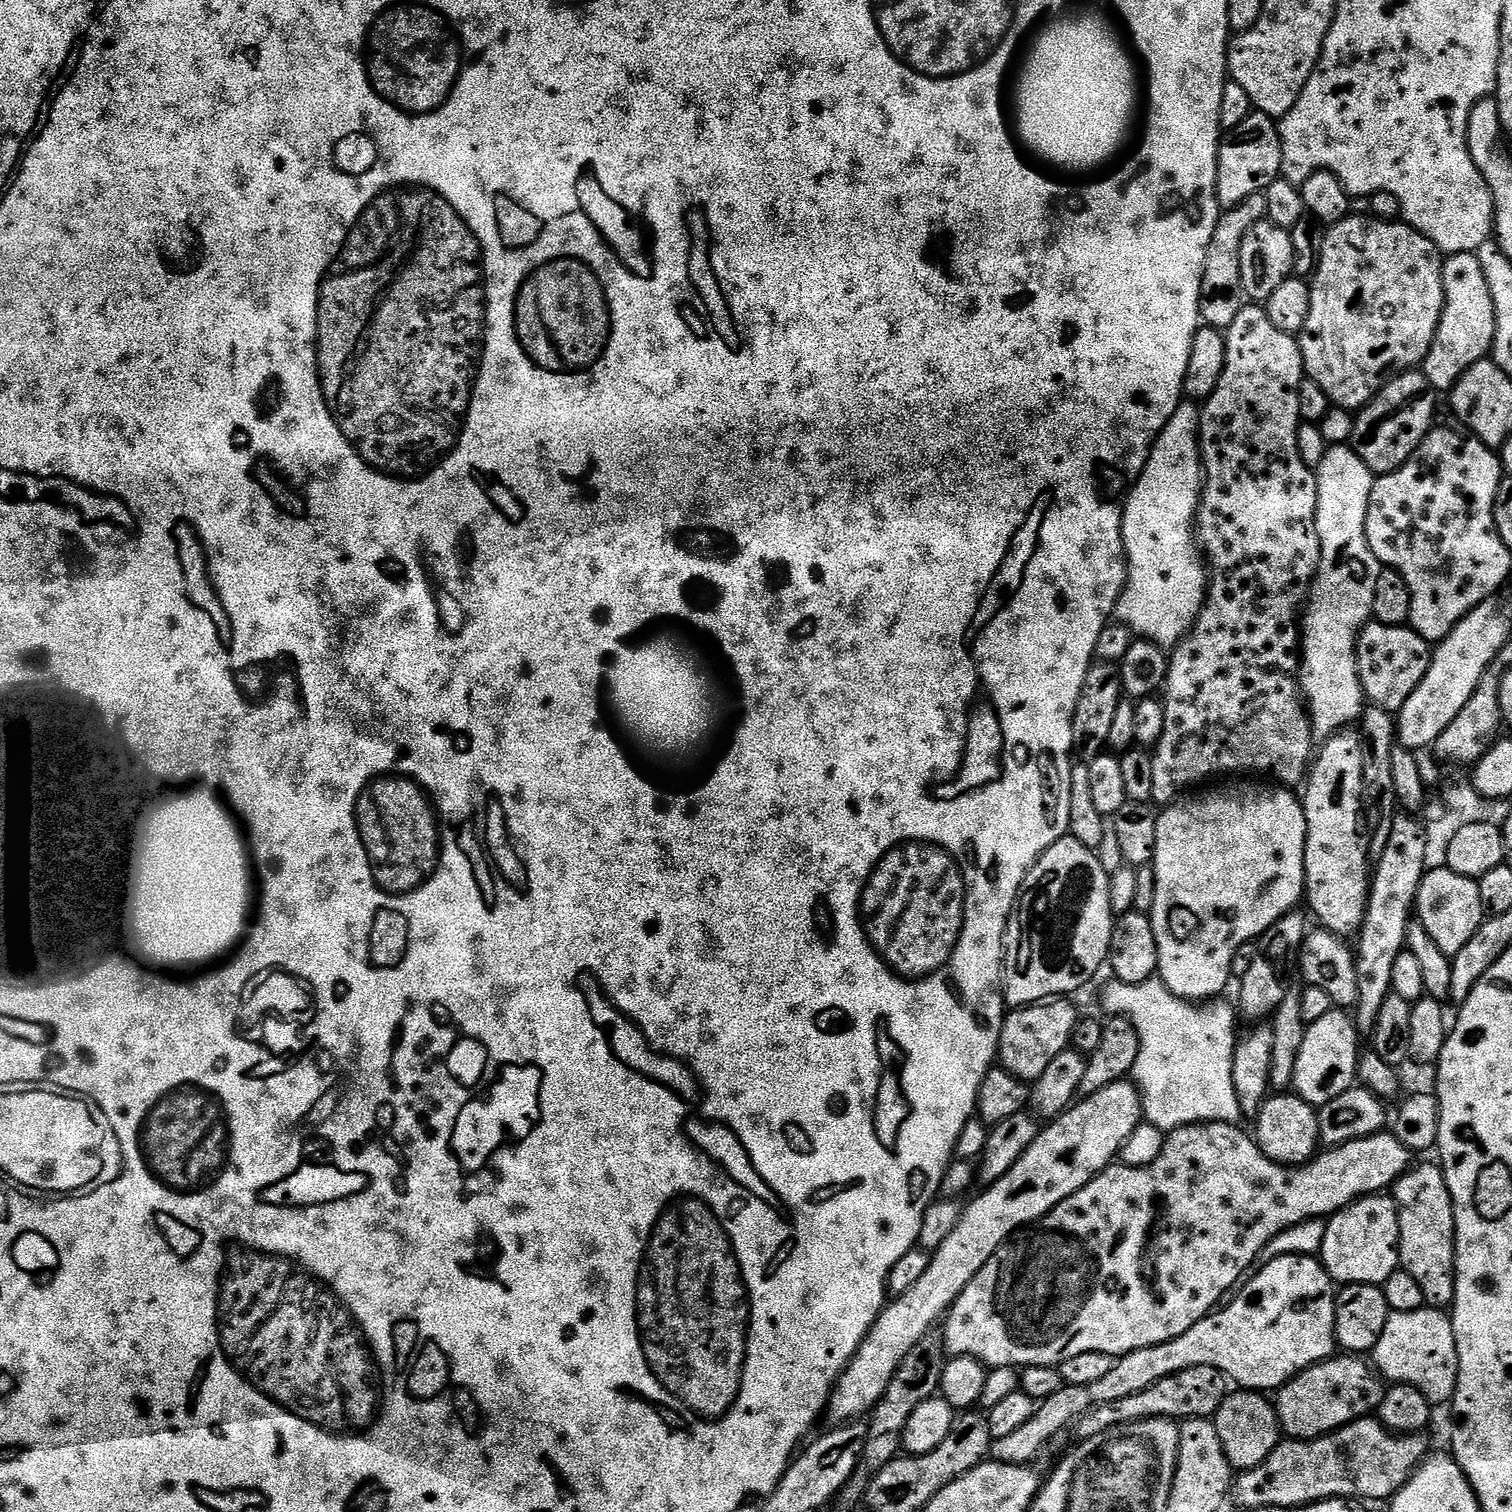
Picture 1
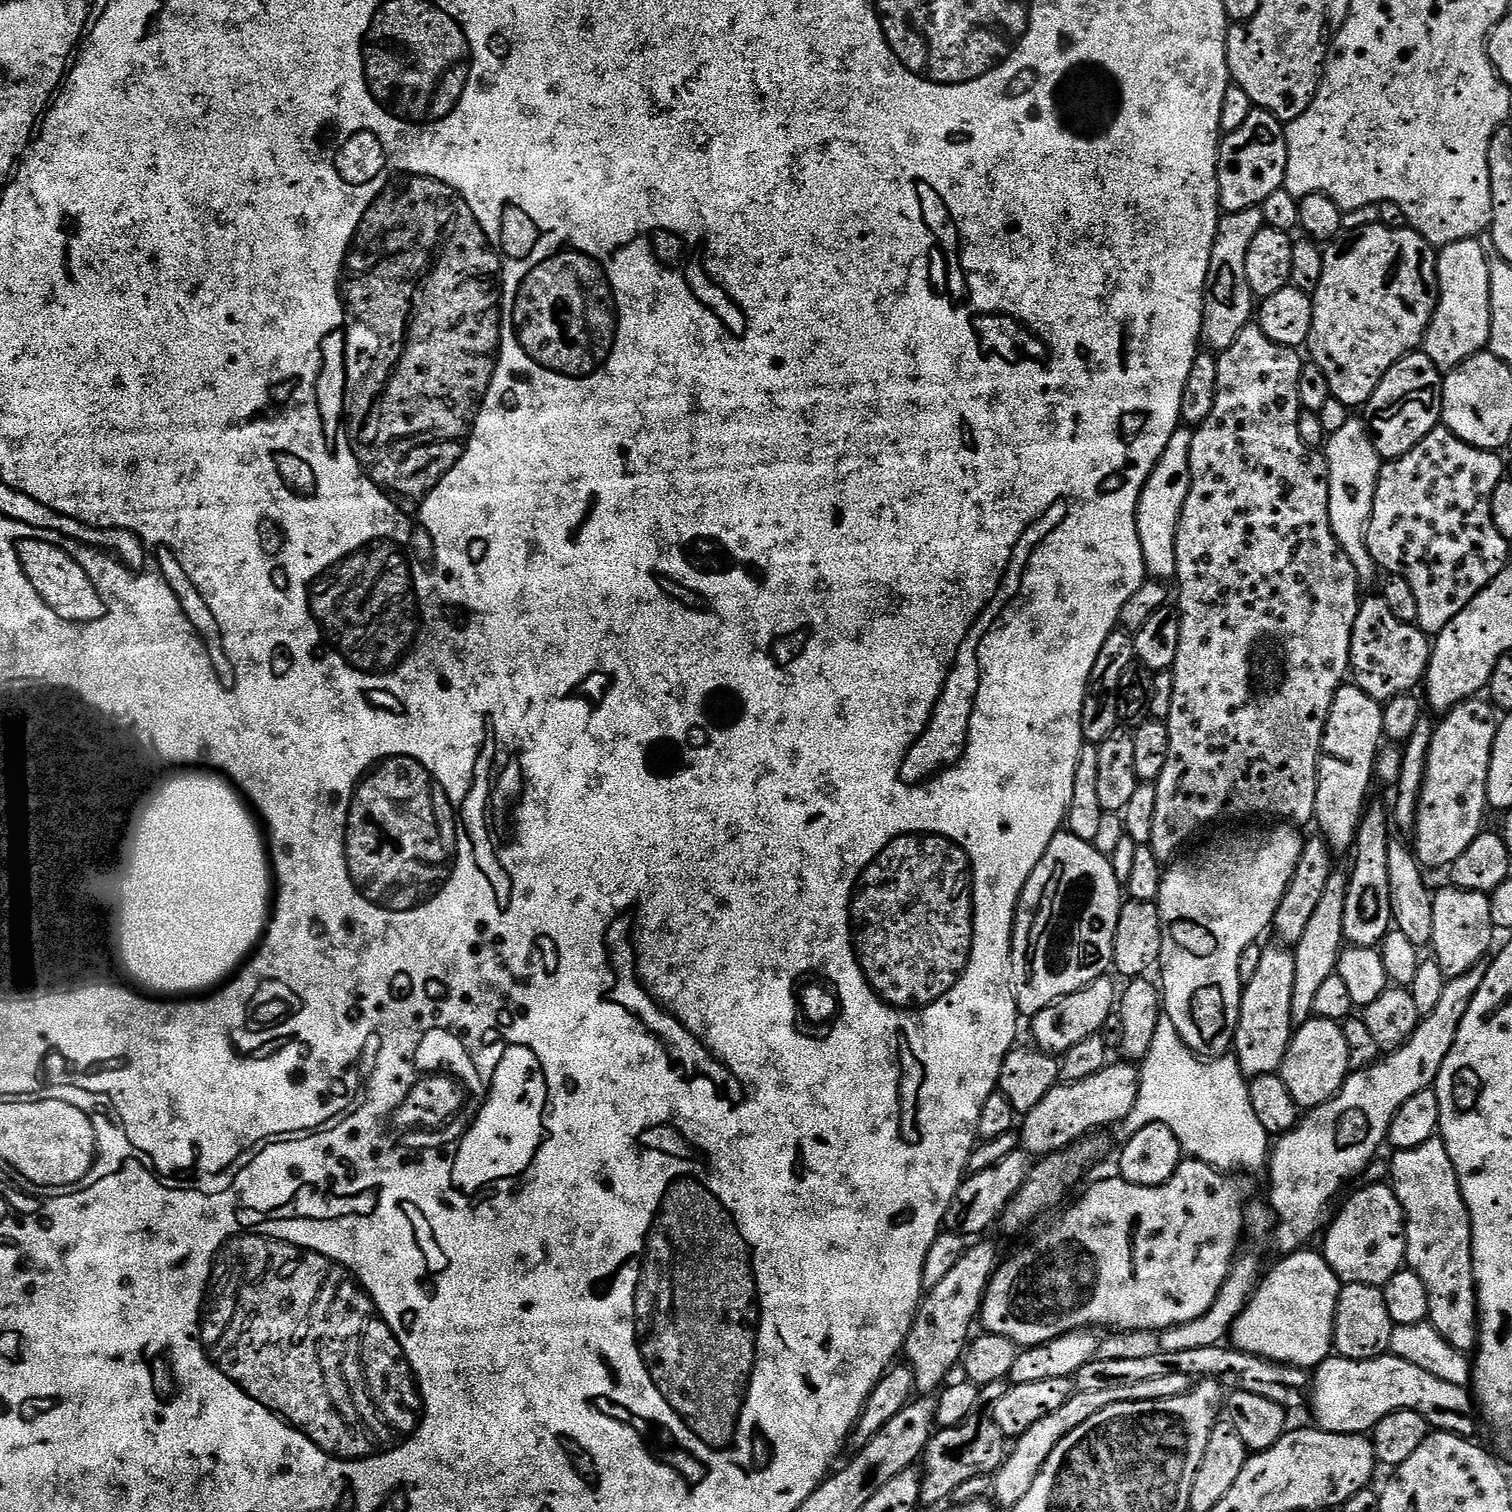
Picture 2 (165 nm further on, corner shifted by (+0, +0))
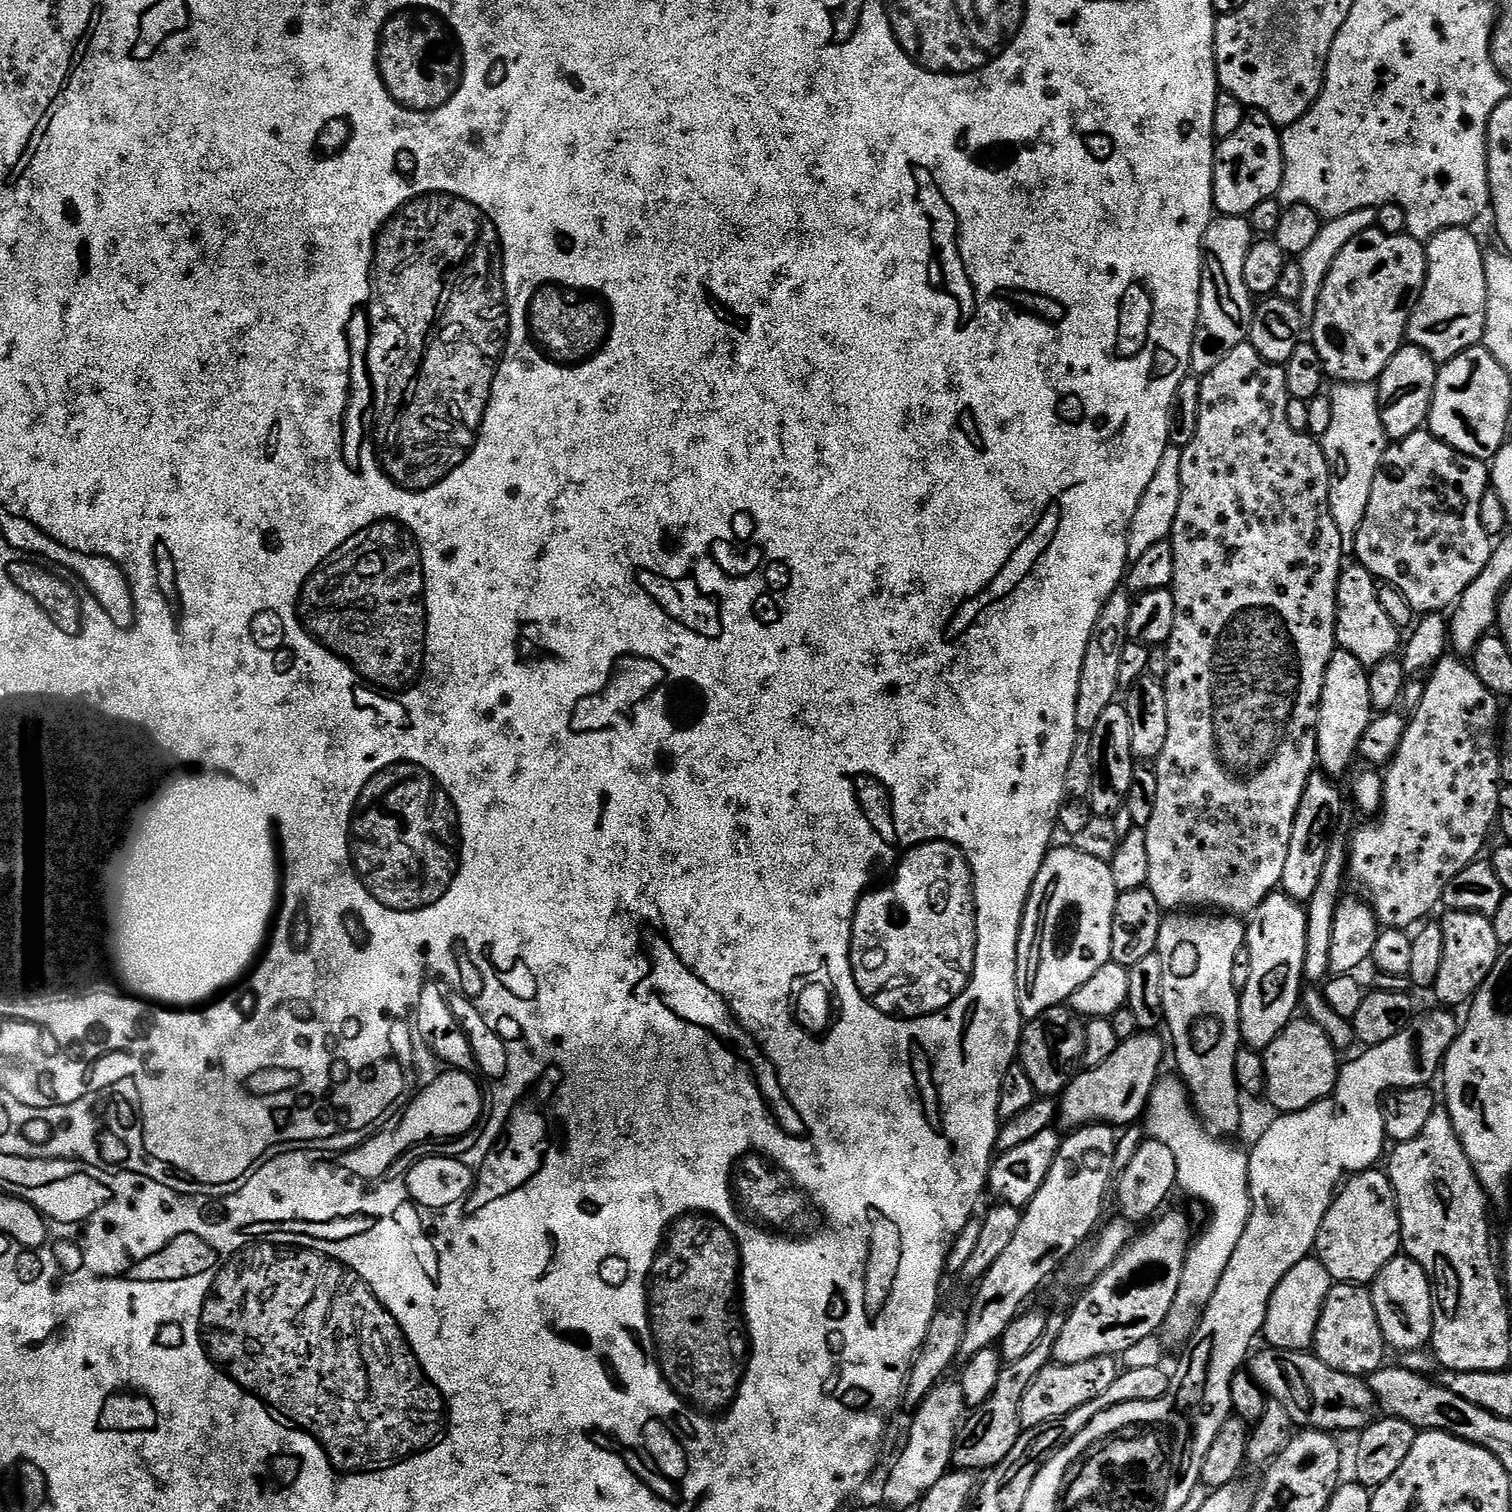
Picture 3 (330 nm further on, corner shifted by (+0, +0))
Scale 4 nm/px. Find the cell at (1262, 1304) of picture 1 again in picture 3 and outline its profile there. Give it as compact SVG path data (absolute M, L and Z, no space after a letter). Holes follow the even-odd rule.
M1309 1258L1298 1262L1282 1282L1274 1290L1270 1298L1270 1306L1266 1310L1266 1322L1262 1333L1263 1339L1273 1348L1285 1348L1295 1352L1303 1352L1312 1348L1312 1339L1318 1326L1318 1318L1322 1314L1322 1306L1333 1286L1332 1275L1322 1266L1322 1262Z

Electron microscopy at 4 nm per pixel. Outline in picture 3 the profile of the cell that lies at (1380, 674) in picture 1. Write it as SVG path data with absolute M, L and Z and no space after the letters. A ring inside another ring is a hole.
M1359 562L1345 563L1340 569L1336 599L1336 643L1339 651L1354 654L1354 658L1358 658L1358 662L1362 662L1362 666L1369 670L1378 666L1378 662L1393 659L1402 648L1402 629L1394 622L1390 622L1386 610L1382 610L1382 602L1378 602L1377 583L1376 577L1372 576L1370 570L1363 568Z

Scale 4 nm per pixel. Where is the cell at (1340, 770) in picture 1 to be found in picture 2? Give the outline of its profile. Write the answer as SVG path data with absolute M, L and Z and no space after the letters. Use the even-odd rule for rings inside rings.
M1351 682L1341 684L1336 691L1334 702L1330 706L1328 721L1324 727L1324 737L1320 743L1320 759L1316 762L1316 814L1315 827L1320 827L1319 835L1326 841L1333 853L1340 854L1353 847L1356 842L1356 831L1360 825L1366 803L1369 801L1368 787L1374 784L1376 768L1376 749L1385 739L1382 726L1384 713L1381 701L1370 698L1362 689Z

